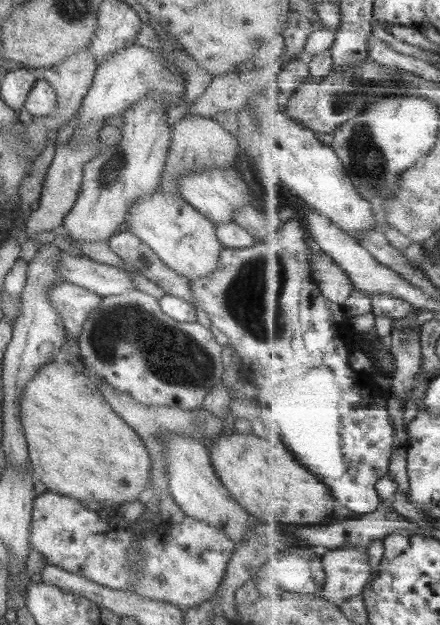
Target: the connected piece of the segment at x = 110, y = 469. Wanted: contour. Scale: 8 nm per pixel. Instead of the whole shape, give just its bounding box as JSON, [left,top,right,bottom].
[19,360,151,508]

